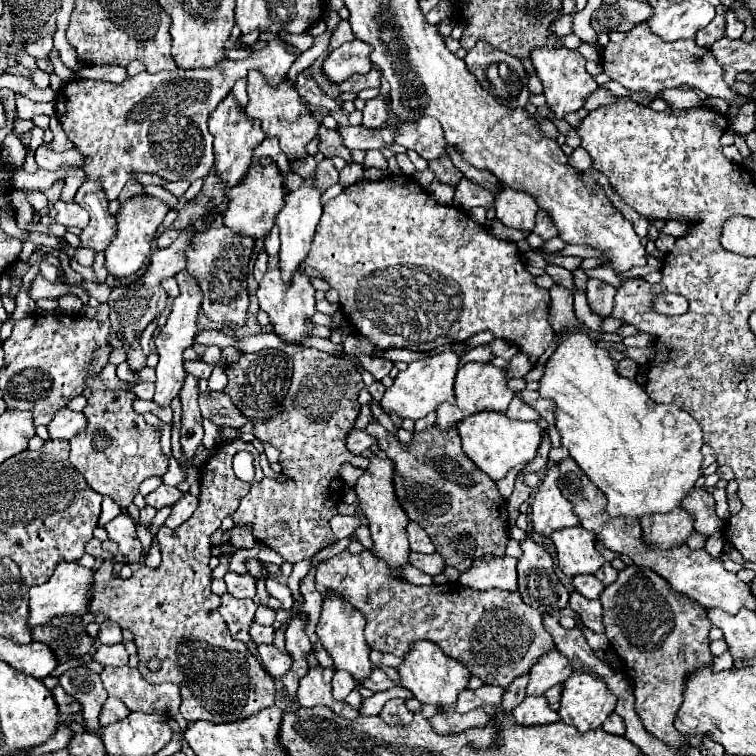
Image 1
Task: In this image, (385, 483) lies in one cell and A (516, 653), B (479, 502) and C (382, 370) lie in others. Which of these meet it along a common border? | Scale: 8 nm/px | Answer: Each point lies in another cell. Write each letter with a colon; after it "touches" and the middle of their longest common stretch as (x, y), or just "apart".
A: touches (385, 564)
B: touches (394, 489)
C: apart

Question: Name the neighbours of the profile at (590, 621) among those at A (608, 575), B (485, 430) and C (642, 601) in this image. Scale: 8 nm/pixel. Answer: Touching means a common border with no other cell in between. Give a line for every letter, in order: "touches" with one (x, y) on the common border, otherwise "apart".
A: apart
B: apart
C: touches (601, 615)

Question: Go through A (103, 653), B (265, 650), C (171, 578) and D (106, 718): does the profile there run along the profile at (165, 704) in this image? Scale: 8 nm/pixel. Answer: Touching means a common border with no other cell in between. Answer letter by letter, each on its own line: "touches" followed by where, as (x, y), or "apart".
A: touches (115, 666)
B: apart
C: touches (163, 683)
D: touches (121, 701)

